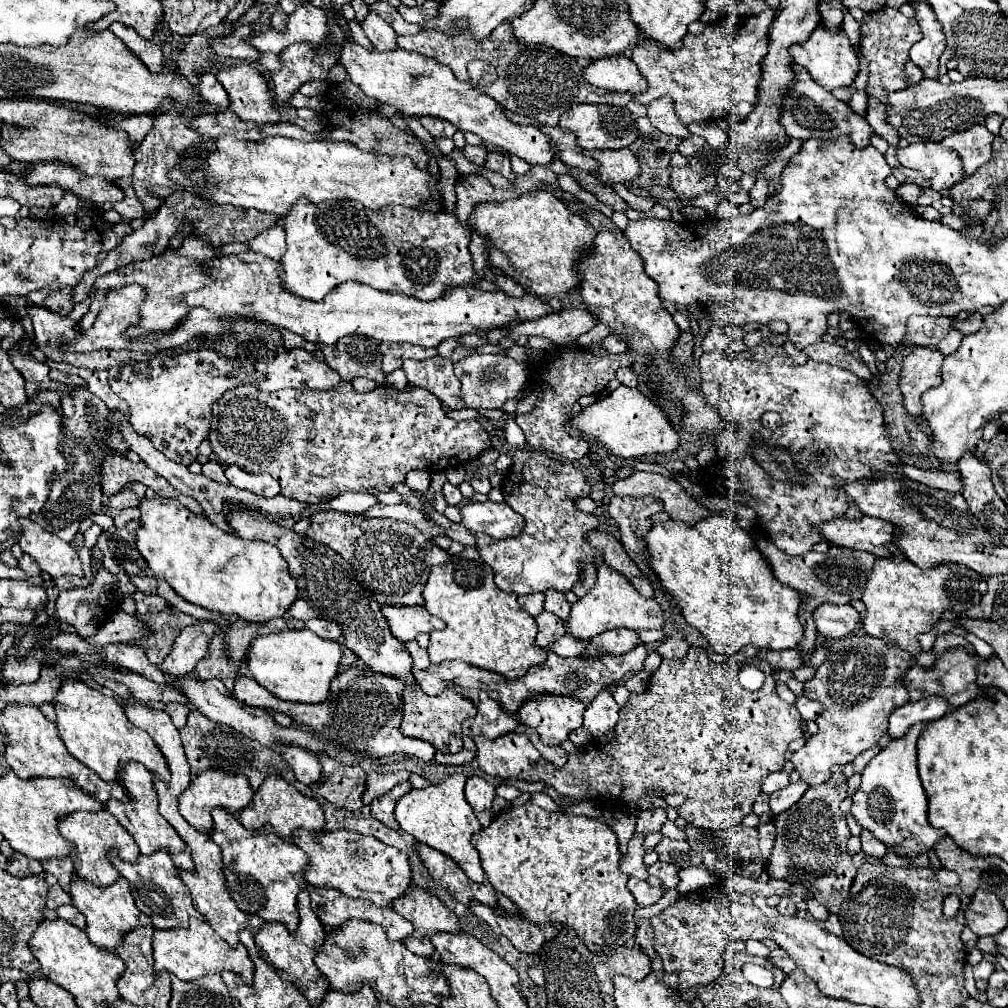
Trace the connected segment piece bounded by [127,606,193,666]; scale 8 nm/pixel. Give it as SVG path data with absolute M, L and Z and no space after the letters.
M167 606L165 610L161 610L157 614L137 614L137 612L133 612L133 616L137 616L147 626L149 634L143 636L137 642L131 640L127 644L139 646L153 666L159 664L159 656L169 654L171 644L174 643L175 638L193 620L189 614L183 614L173 606Z

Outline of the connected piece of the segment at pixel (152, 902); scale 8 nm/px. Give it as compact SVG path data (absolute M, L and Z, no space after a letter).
M115 848L109 850L107 856L109 856L109 862L119 870L119 874L129 880L135 906L139 908L139 912L143 912L145 916L151 918L153 928L177 928L177 926L187 928L191 916L203 920L201 914L193 908L189 888L177 876L177 866L173 864L173 860L171 860L167 850L159 848L159 850L155 850L153 854L147 854L147 856L141 854L137 858L137 862L133 862L133 864L131 862L123 862L117 856Z

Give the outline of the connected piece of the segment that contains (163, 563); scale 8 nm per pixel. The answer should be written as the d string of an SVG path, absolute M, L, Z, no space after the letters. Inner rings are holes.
M143 498L139 504L143 526L137 530L137 548L147 560L149 570L159 580L171 584L171 588L191 604L219 612L223 616L237 616L247 622L267 622L271 618L283 616L287 608L297 600L299 588L287 570L287 562L273 544L243 540L235 534L215 528L207 518L189 512L177 500L163 498Z

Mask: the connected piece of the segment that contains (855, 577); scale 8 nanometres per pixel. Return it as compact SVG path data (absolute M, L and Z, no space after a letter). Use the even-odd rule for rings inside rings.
M761 540L759 542L759 552L767 558L767 562L773 568L773 574L779 582L799 590L803 594L805 600L805 616L801 610L801 622L805 626L805 640L801 644L801 652L805 656L805 664L809 664L809 658L815 650L815 636L817 636L817 628L815 622L811 620L811 612L819 606L819 604L851 604L853 600L861 600L863 588L867 584L867 576L871 574L871 568L875 566L877 556L871 556L869 552L859 552L859 550L851 550L851 548L839 548L839 546L831 546L827 554L819 554L819 552L807 552L803 556L787 556L785 552L777 550L775 544L771 540Z

